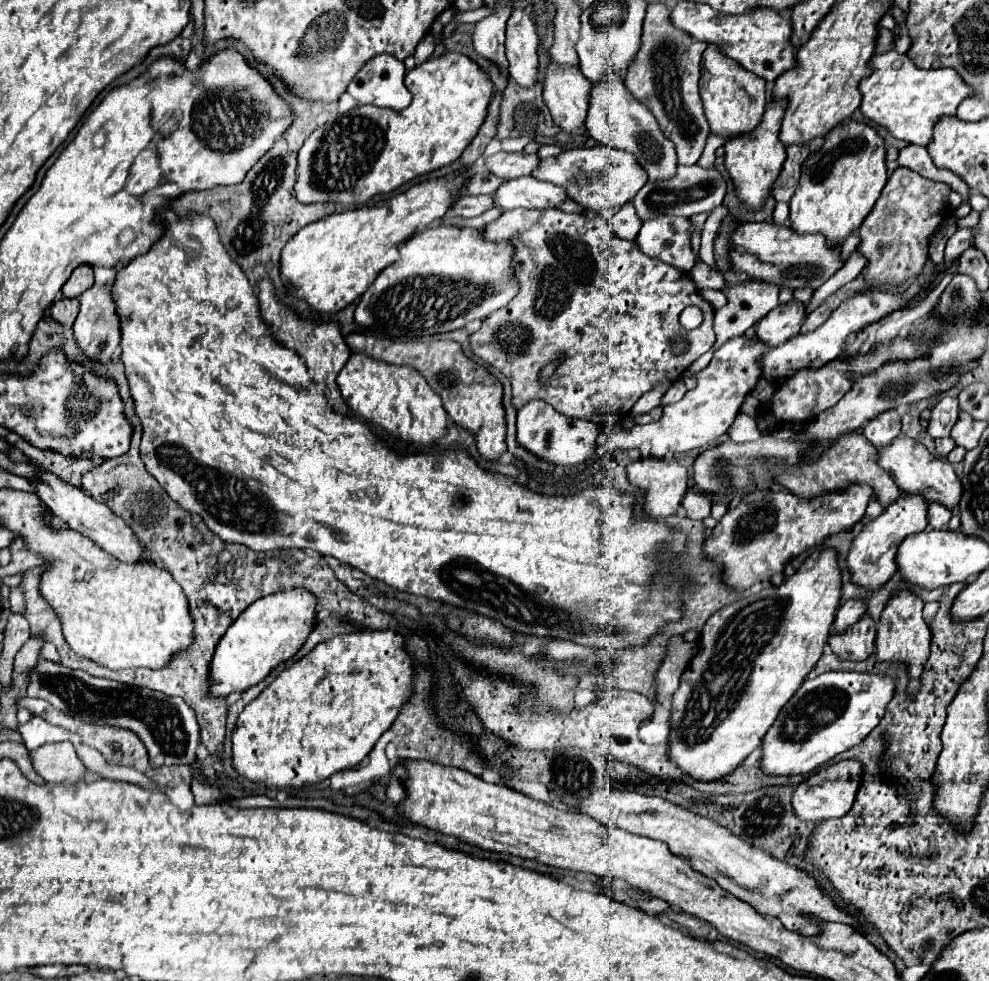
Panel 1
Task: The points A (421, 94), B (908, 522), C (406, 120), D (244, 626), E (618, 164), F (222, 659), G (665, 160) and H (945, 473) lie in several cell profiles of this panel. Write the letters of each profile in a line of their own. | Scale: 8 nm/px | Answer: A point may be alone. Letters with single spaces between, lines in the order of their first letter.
A C
B
D F
E
G
H

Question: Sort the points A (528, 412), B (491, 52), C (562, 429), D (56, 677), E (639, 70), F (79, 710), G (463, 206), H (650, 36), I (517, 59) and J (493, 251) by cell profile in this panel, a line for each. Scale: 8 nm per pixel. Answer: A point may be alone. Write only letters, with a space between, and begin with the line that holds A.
A C
B
D F
E H
G
I
J

